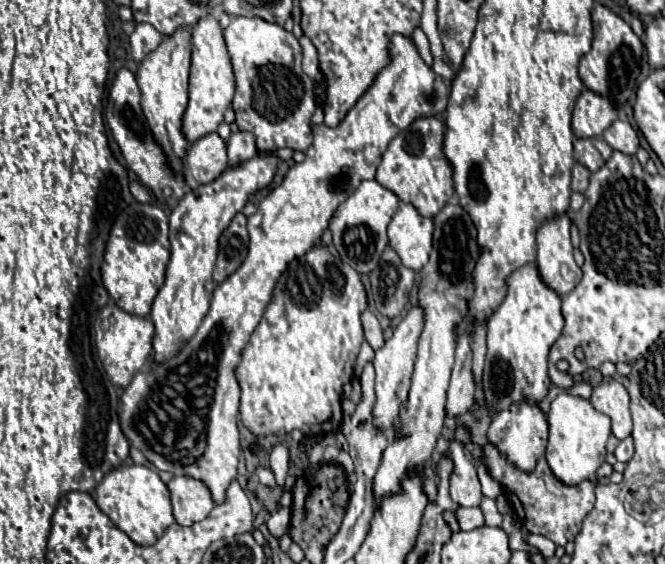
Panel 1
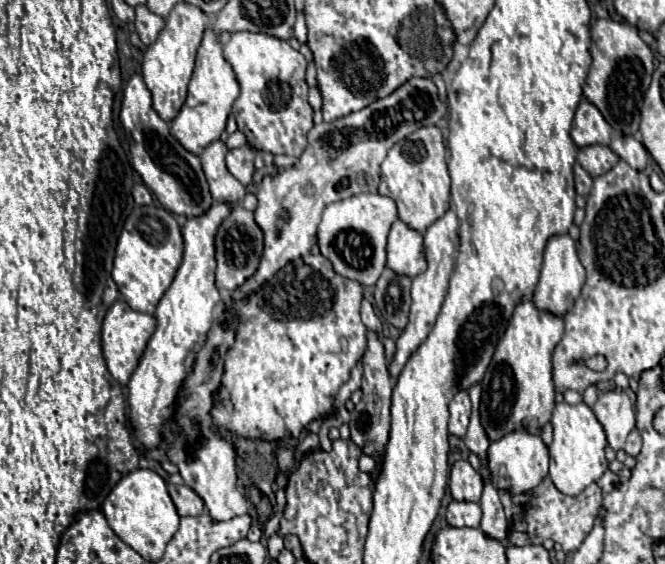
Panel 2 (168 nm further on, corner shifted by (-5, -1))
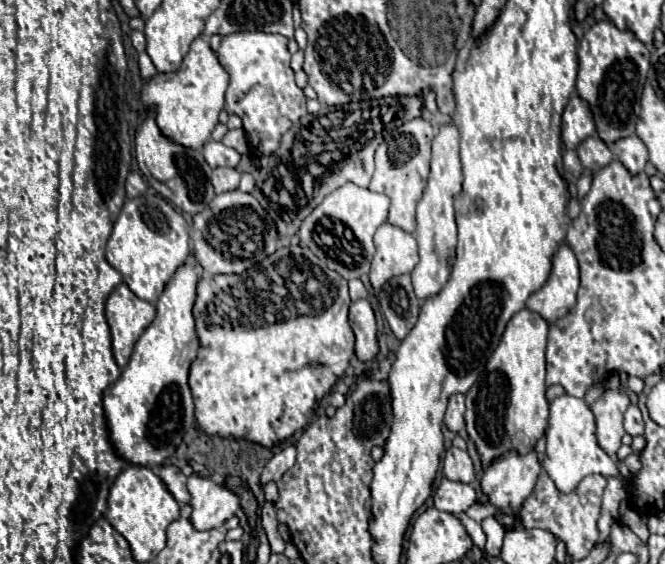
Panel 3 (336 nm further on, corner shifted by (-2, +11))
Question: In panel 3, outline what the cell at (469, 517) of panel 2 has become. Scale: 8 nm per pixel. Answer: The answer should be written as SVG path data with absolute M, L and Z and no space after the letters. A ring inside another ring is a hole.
M441 478L433 494L433 506L449 514L459 514L465 512L471 504L475 504L475 498L475 490L469 484Z

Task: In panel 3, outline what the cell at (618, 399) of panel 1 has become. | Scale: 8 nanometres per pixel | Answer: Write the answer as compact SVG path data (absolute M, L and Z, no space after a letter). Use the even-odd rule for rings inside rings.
M607 390L593 406L595 422L597 422L597 442L603 452L609 456L615 456L621 438L625 434L623 430L623 414L629 406L629 398L621 394L619 390Z

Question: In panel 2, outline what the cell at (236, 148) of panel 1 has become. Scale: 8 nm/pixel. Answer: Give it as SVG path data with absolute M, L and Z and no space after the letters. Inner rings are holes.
M246 144L242 148L234 148L226 156L226 166L228 166L230 174L244 186L248 186L252 182L252 176L256 170L254 158L256 158L256 150L250 144Z

